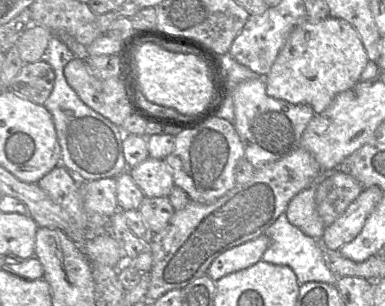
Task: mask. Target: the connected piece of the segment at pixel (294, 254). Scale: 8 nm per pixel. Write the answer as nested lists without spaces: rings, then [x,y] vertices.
[[[285,213],[281,214],[264,233],[271,241],[261,258],[264,262],[289,266],[294,271],[300,285],[310,281],[334,285],[334,274],[328,267],[328,258],[331,252],[323,247],[320,240],[307,236],[292,225]]]

